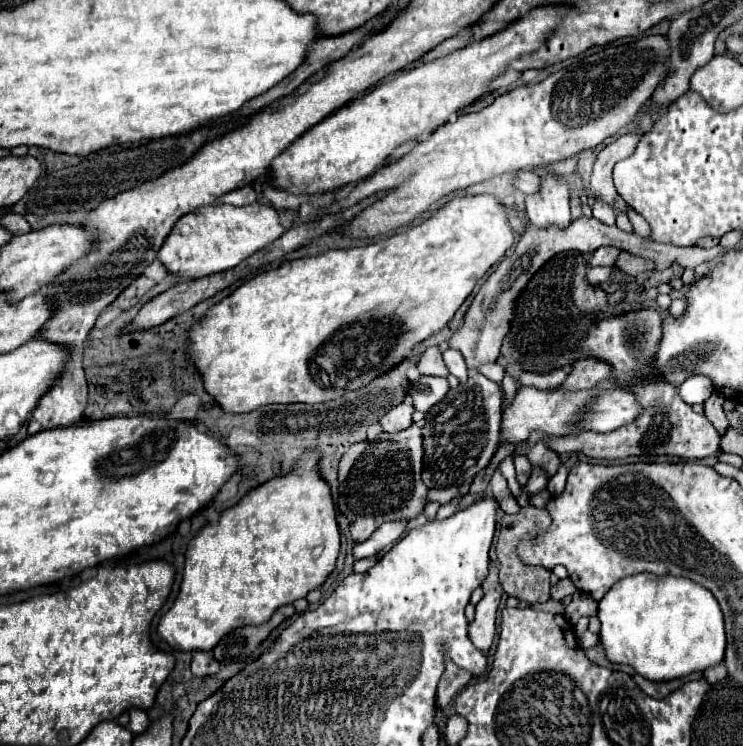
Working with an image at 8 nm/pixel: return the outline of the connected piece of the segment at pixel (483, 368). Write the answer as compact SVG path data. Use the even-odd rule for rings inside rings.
M486 363L486 365L480 365L478 371L480 371L484 377L488 377L490 381L494 381L494 383L498 383L498 385L502 383L504 369L502 369L498 363Z

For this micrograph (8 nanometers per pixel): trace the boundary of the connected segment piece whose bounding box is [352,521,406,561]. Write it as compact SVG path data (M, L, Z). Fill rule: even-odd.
M386 521L368 541L358 543L354 547L352 557L358 561L358 559L364 559L364 557L376 555L386 545L392 545L394 541L398 541L398 537L404 533L404 527L406 527L406 521Z

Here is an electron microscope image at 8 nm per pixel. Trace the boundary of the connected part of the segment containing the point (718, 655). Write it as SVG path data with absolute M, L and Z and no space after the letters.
M640 573L620 579L598 603L598 619L602 621L600 639L604 643L606 657L614 663L634 667L638 675L650 681L670 681L686 677L694 671L704 671L706 667L712 667L724 659L726 633L720 605L708 589L686 577L656 577L652 573Z

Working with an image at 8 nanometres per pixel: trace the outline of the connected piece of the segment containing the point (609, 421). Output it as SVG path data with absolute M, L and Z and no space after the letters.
M520 387L516 391L514 401L504 401L502 405L502 443L522 443L530 437L532 431L540 431L544 435L564 436L570 431L612 431L620 425L628 425L638 417L638 403L634 403L634 395L624 389L590 389L590 391L562 391L550 389L542 391L536 387Z

